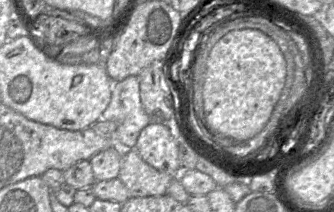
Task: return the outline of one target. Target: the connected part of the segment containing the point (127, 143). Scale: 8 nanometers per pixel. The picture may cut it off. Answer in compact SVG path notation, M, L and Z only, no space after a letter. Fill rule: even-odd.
M129 76L122 81L112 83L111 101L101 114L100 121L114 121L117 124L117 129L110 138L121 150L135 149L140 132L152 122L141 103L137 76Z

